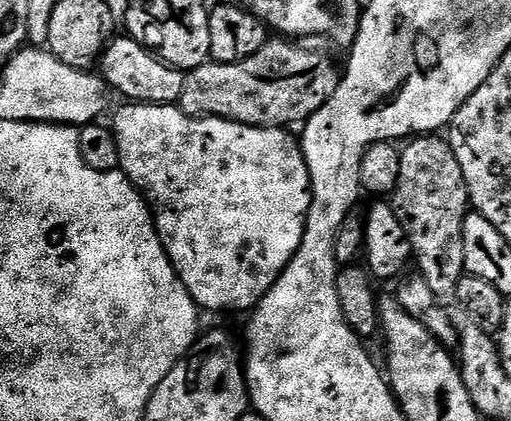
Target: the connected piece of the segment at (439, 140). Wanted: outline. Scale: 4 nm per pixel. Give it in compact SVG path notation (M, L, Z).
M415 136L404 146L399 155L401 170L389 201L411 241L413 262L425 284L434 294L451 296L465 273L463 225L469 199L461 164L457 164L457 156L443 136Z

